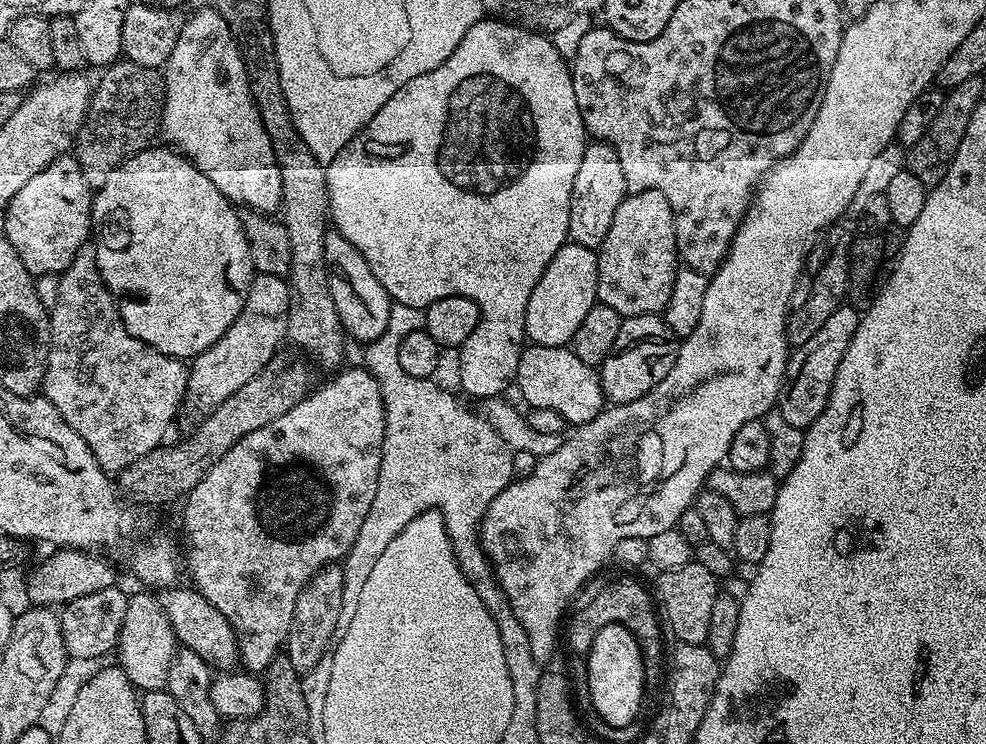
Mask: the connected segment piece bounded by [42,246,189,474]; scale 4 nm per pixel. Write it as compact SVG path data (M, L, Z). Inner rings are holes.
M95 247L78 250L74 262L59 273L56 301L50 304L52 349L44 371L42 395L56 407L58 414L78 430L82 442L90 446L98 466L109 474L119 474L130 462L150 454L165 443L164 435L188 395L189 365L183 359L167 356L154 346L134 338L120 317L118 301L104 285L96 265Z

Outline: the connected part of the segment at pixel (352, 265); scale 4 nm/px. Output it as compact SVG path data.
M330 230L326 234L326 270L328 271L328 281L330 282L330 298L334 298L334 310L338 310L340 326L349 337L352 336L359 342L367 342L378 338L382 330L386 330L386 322L390 322L390 310L394 303L387 290L374 278L374 270L354 250L351 242L346 242L342 234L335 230Z

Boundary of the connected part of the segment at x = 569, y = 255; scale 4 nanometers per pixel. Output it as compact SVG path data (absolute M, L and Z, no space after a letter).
M566 242L554 254L550 265L530 296L524 323L525 337L532 343L544 346L565 347L572 341L582 319L597 303L597 256L593 249L581 244Z

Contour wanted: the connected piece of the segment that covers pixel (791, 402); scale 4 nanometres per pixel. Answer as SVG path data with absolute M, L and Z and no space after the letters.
M841 303L840 307L822 322L821 328L814 333L814 338L806 338L802 346L798 346L789 355L788 369L784 372L784 380L780 384L780 393L776 399L776 408L790 422L790 426L808 429L826 410L826 402L830 398L830 390L834 386L834 378L838 374L838 366L842 362L842 354L846 354L846 346L850 346L850 338L854 338L854 330L858 330L861 313L851 303Z

